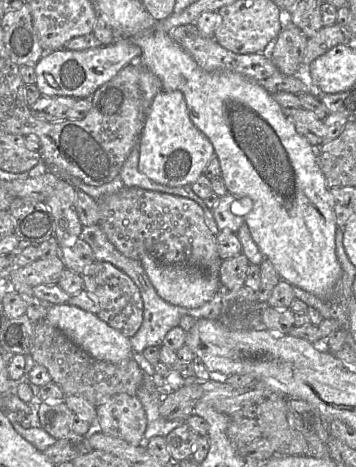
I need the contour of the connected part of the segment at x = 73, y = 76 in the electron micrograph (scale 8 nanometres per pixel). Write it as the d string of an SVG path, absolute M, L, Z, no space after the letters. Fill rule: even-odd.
M117 39L108 46L75 51L60 49L45 52L35 64L36 86L42 96L69 96L76 99L90 97L100 86L111 80L123 67L138 61L141 49L129 39ZM45 73L51 74L56 88L50 86Z

